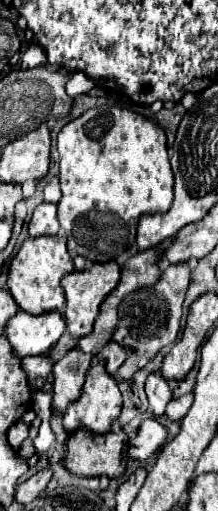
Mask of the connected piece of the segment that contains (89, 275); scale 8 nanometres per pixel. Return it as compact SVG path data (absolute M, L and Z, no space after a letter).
M107 261L107 263L93 263L89 269L73 271L73 273L69 273L61 279L65 299L67 299L67 311L65 311L67 331L75 339L79 339L83 335L89 335L89 331L93 329L93 321L99 313L99 305L117 287L119 277L121 277L121 265L117 261Z

